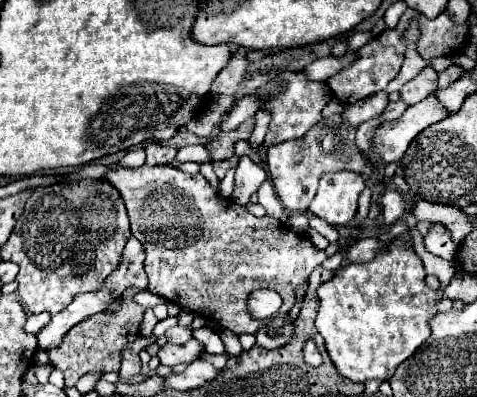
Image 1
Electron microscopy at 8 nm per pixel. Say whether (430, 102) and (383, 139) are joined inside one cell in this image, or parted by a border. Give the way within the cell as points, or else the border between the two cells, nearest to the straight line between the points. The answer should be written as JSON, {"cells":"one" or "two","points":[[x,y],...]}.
{"cells":"one","points":[[407,128]]}

